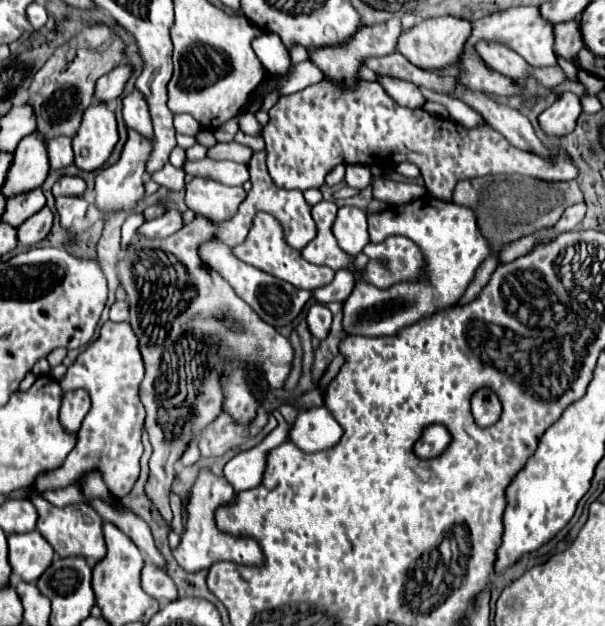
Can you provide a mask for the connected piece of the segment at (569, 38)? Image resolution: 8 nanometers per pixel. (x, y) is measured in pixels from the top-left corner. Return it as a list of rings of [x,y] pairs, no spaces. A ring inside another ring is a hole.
[[[579,17],[569,23],[555,25],[553,33],[555,33],[555,43],[553,43],[555,55],[563,57],[571,63],[577,61],[577,55],[583,49],[583,41],[579,37]]]

